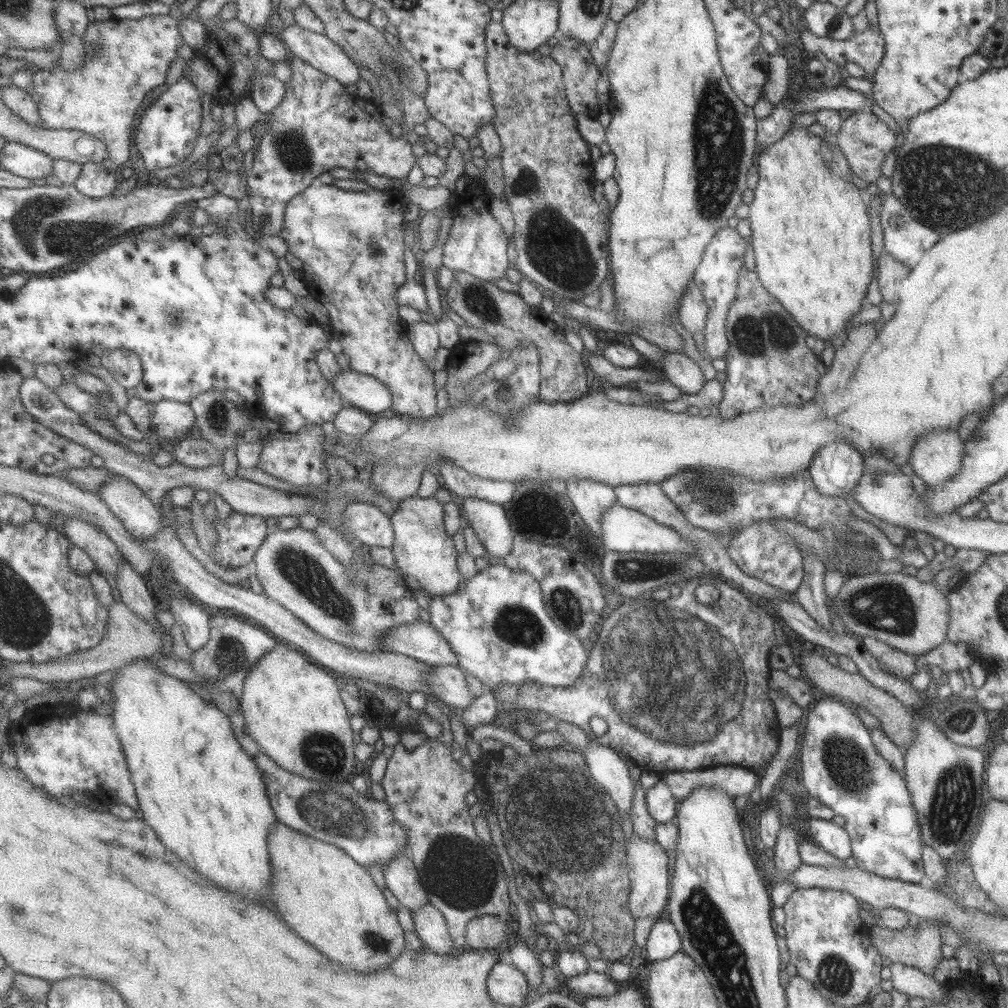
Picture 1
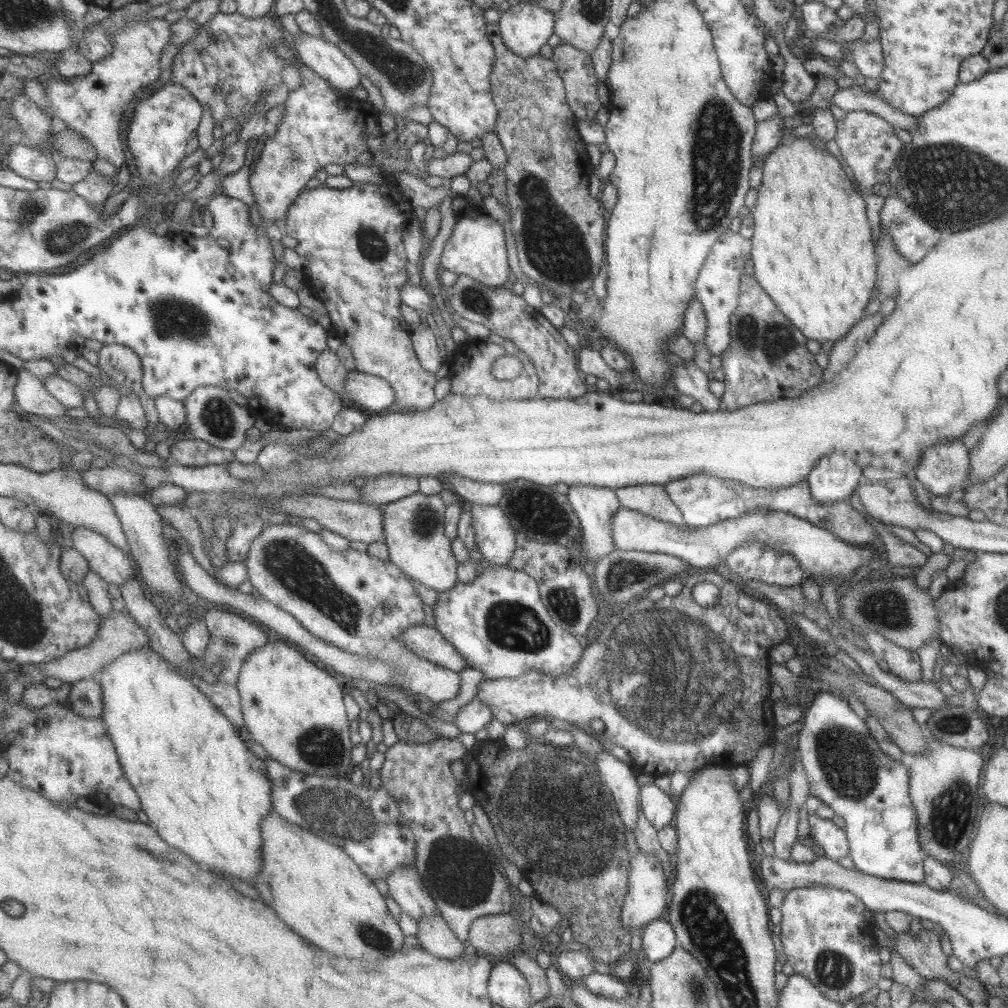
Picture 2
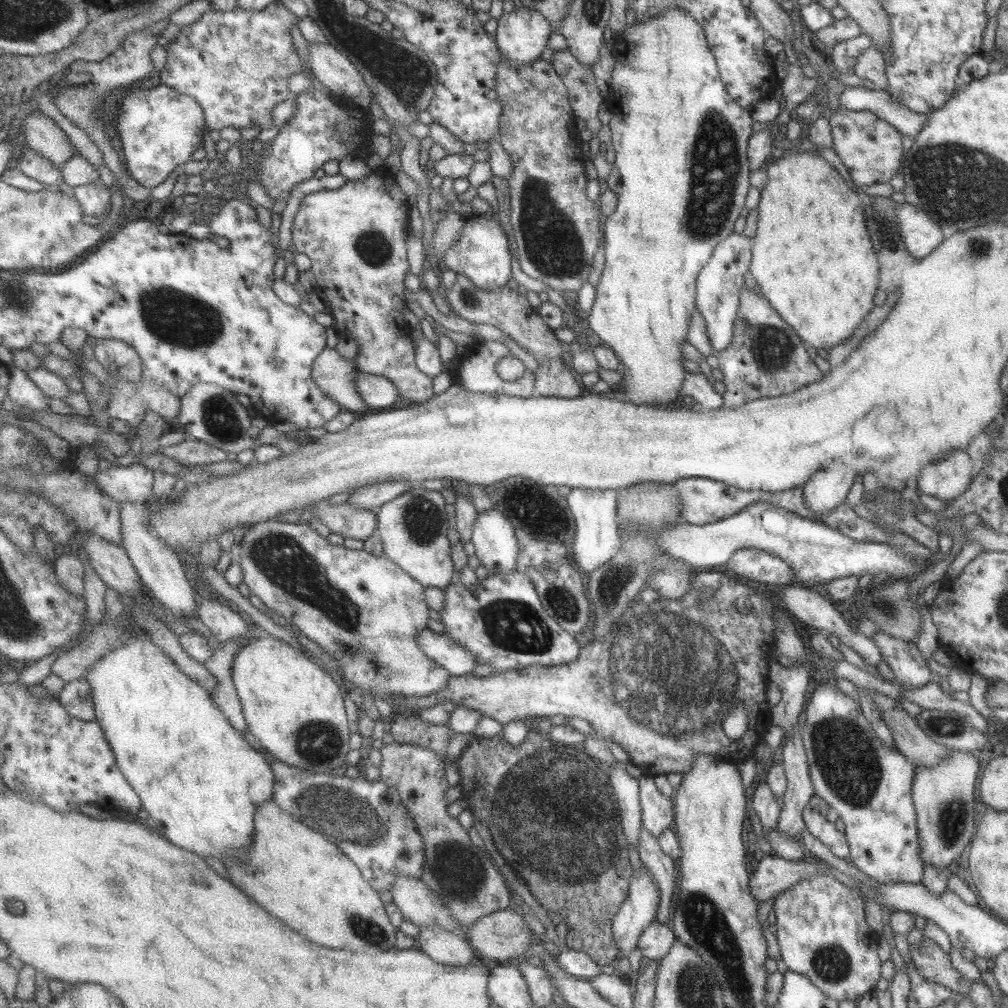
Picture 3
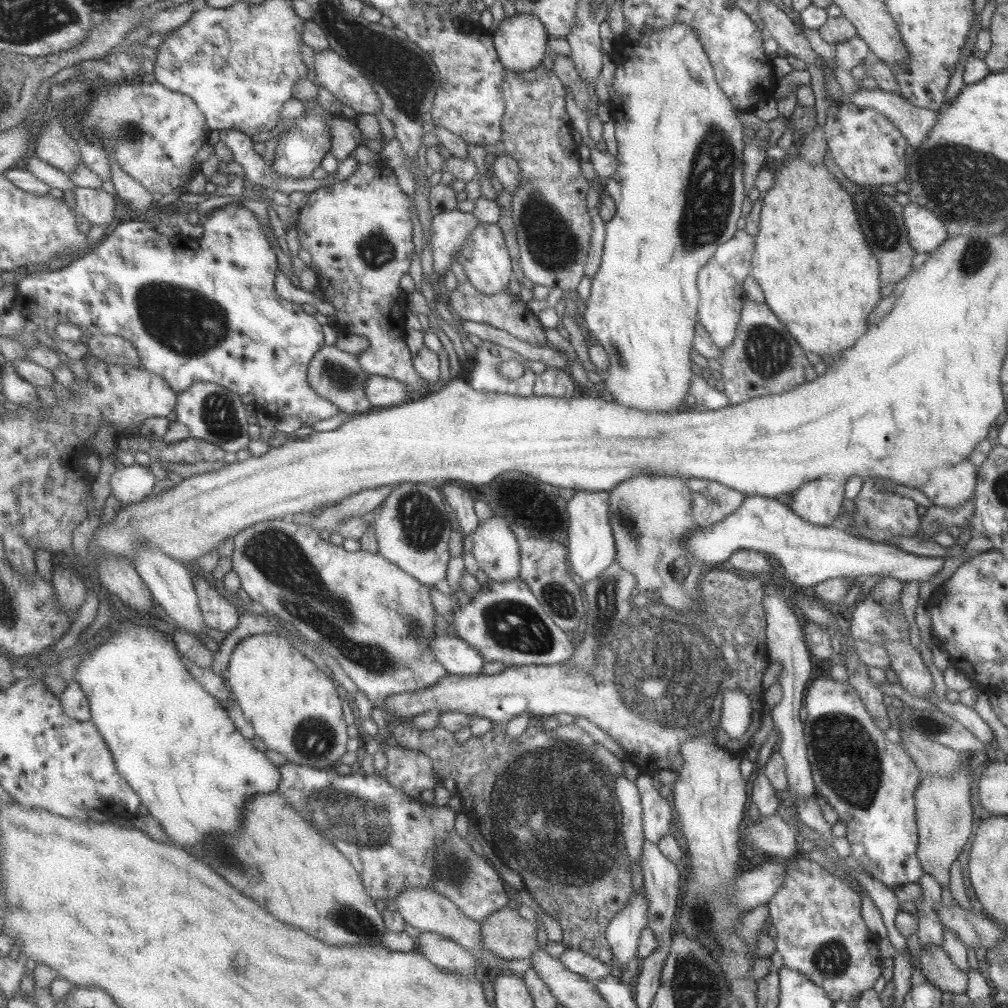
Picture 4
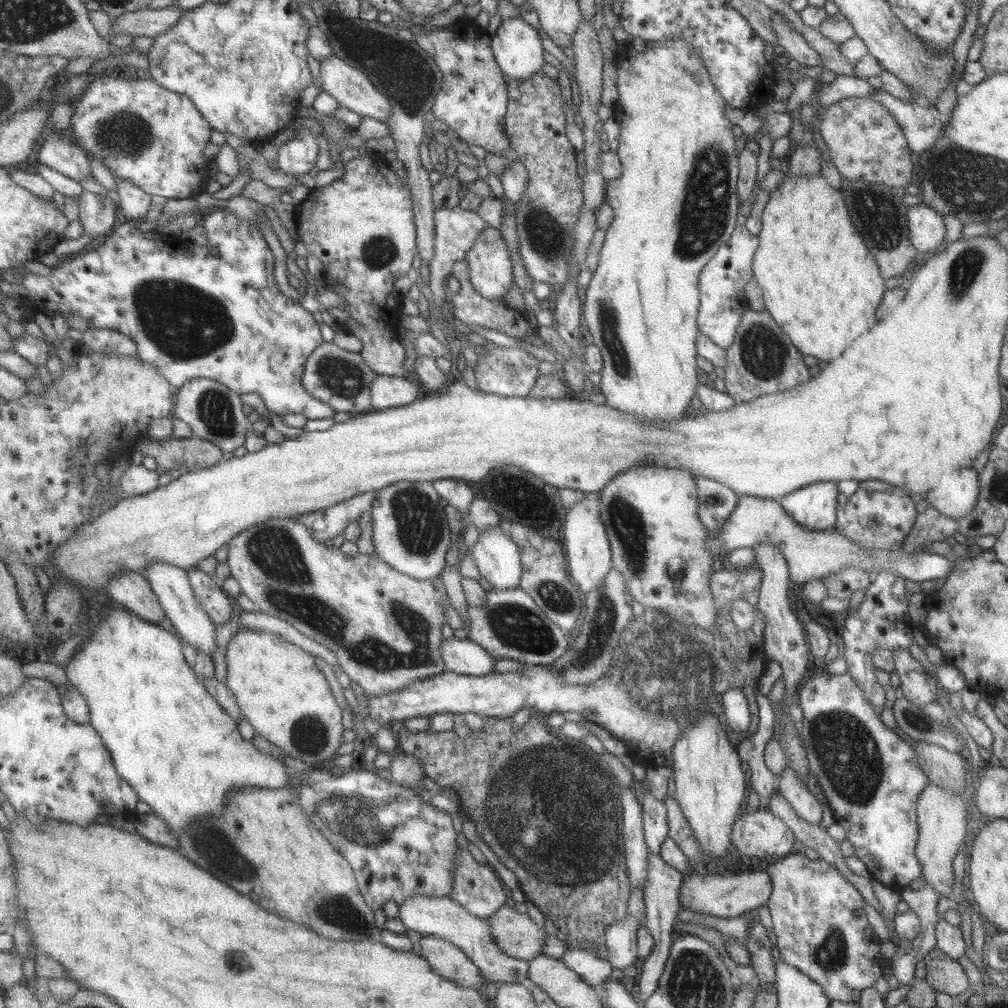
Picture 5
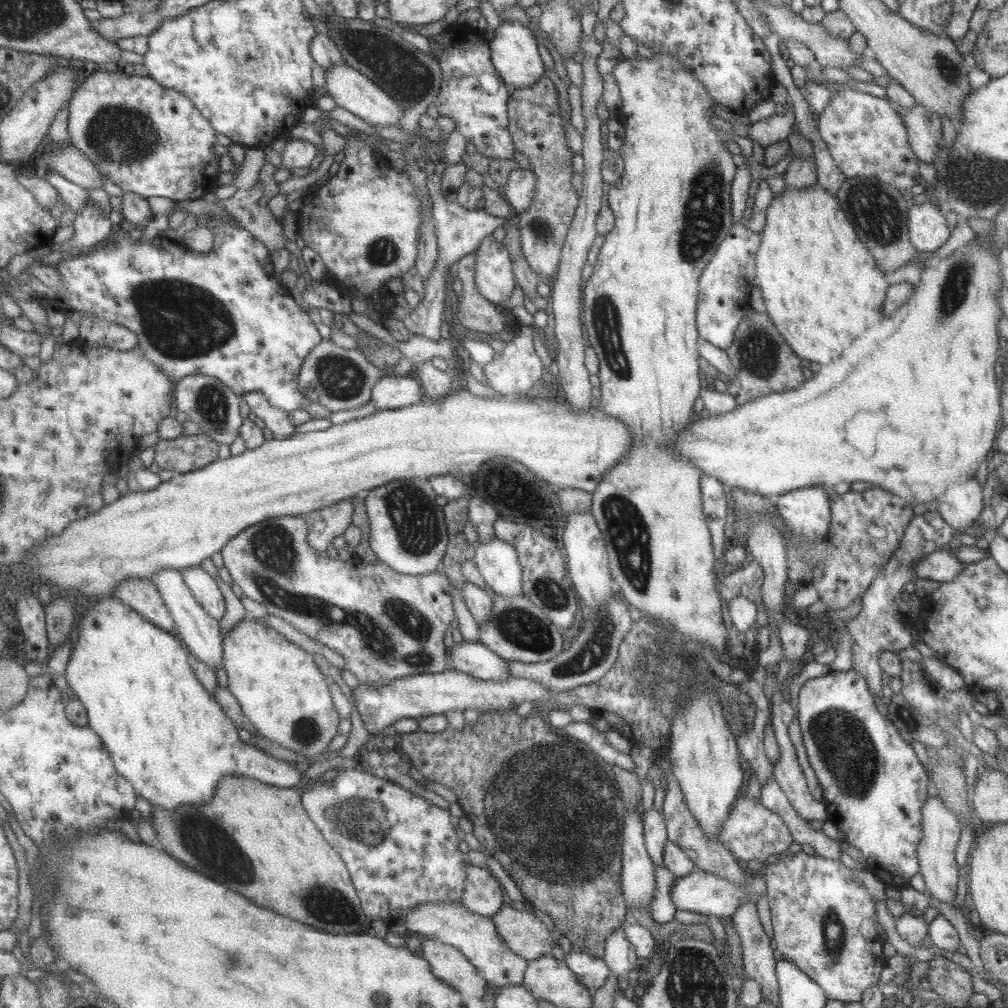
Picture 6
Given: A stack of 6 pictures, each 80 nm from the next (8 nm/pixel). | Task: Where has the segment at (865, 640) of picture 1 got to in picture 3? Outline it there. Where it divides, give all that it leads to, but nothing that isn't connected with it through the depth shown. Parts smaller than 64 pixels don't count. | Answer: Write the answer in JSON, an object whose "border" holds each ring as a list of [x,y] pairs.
{"border":[[[883,632],[872,636],[871,640],[881,651],[883,662],[894,674],[894,682],[903,687],[919,688],[933,680],[934,674],[929,670],[915,642],[905,642]]]}

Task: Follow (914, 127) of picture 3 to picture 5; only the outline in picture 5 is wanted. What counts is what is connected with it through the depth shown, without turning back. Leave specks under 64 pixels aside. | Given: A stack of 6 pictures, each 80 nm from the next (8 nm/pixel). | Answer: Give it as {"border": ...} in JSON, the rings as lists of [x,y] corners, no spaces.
{"border":[[[880,90],[870,96],[893,115],[911,152],[919,155],[929,150],[940,137],[945,122],[934,106],[899,100]]]}

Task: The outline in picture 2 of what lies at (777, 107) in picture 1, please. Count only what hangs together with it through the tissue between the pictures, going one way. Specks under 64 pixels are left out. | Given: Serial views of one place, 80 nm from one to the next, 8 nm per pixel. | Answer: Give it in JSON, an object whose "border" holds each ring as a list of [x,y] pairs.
{"border":[[[779,114],[769,120],[757,122],[750,148],[750,157],[754,164],[759,164],[779,144],[781,124]]]}

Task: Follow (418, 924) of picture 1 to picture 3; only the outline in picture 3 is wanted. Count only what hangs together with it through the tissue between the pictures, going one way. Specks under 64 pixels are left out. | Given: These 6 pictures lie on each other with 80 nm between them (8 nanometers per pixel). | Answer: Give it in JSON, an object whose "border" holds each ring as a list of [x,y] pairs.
{"border":[[[423,927],[417,939],[422,952],[446,966],[469,967],[479,959],[470,942],[441,927]]]}

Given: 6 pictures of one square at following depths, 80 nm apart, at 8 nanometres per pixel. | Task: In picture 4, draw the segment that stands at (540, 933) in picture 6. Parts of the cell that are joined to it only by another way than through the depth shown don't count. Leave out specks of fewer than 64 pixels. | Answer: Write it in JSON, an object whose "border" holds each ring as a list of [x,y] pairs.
{"border":[[[505,907],[491,915],[481,930],[485,948],[505,960],[533,959],[540,948],[535,924],[513,908]]]}

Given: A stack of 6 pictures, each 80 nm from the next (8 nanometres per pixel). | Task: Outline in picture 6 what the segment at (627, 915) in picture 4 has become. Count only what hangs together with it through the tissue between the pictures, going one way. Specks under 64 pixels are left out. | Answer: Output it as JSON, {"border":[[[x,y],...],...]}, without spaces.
{"border":[[[623,926],[609,935],[604,944],[604,959],[609,971],[616,977],[627,975],[630,970],[638,969],[636,965],[638,957],[635,955],[633,945],[625,939]]]}

